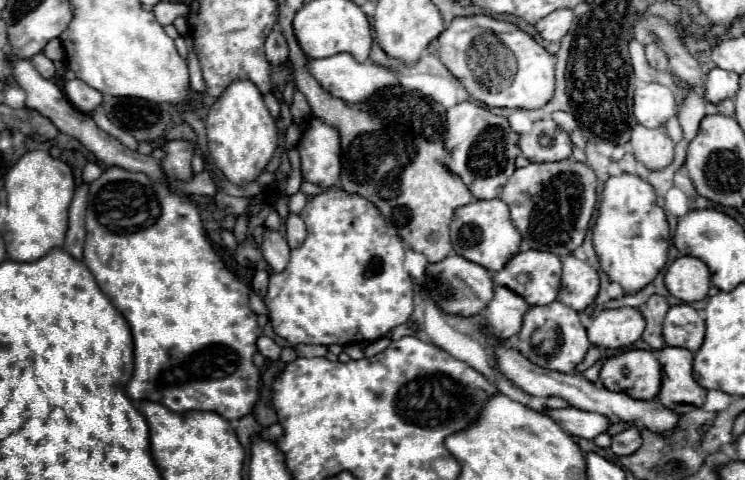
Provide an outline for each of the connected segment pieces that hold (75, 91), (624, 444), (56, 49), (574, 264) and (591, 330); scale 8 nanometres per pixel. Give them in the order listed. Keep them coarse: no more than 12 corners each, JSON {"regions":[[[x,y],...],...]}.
{"regions":[[[74,78],[64,84],[68,100],[82,112],[92,112],[102,94]],[[628,428],[612,438],[612,452],[634,454],[642,446],[638,428]],[[58,38],[44,46],[44,54],[54,62],[64,60]],[[570,256],[562,258],[564,284],[558,300],[576,312],[598,294],[598,272]],[[638,308],[602,310],[588,340],[602,348],[632,346],[646,320]]]}

